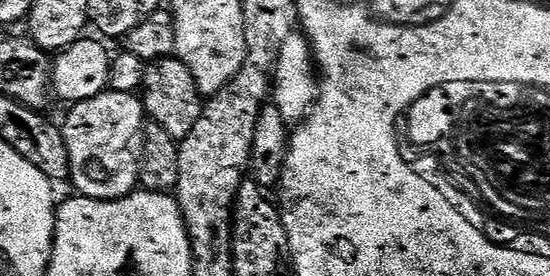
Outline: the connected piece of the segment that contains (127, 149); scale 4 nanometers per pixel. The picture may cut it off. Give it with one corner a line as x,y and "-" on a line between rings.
106,90
95,98
76,101
70,108
73,109
66,114
61,133
67,142
71,184
86,200
122,200
138,187
141,179
141,155
147,123
142,97
132,92

